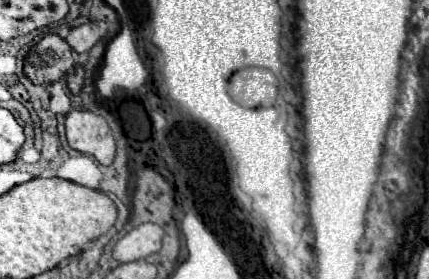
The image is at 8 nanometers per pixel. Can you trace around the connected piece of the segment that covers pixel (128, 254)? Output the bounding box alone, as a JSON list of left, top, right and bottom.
[114,224,164,262]

